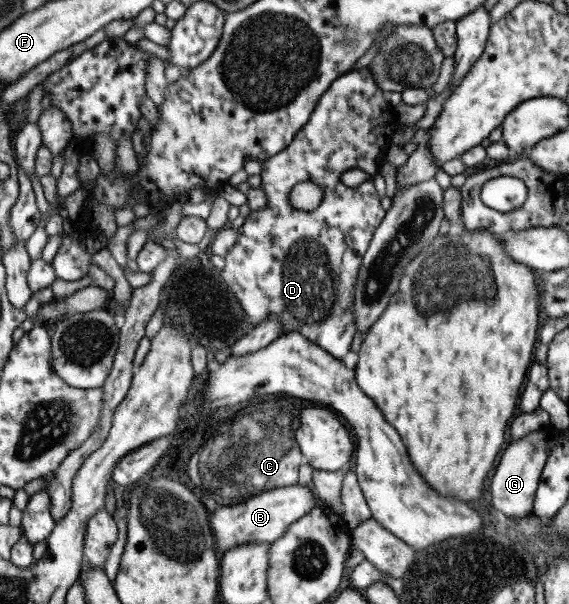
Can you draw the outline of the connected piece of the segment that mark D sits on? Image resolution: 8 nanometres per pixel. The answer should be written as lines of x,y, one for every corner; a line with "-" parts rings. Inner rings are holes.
362,67
360,69
351,69
342,76
336,78
330,83
330,86
320,95
316,106
312,109
308,120
304,123
304,126
292,137
289,145
281,150
278,154
272,157
264,159
261,162
261,172
259,174
261,178
260,189
264,192
266,197
266,204
264,209
250,211
244,217
244,223
237,229
237,238
235,244
232,246
230,251
224,255
224,267
219,271
224,284
231,290
234,298
236,298
241,310
246,314
246,318
250,321
250,324
258,325
260,321
263,321
268,315
278,317
280,319
283,332
294,332
300,333
304,338
307,338
310,342
317,344
321,349
324,349
328,354
331,354
334,358
340,359
348,352
350,348
350,342
354,338
356,332
353,323
352,314
352,292
354,292
354,285
356,282
356,275
361,263
362,255
365,253
365,249
370,243
372,234
380,222
382,217
385,215
385,211
382,210
379,202
379,196
376,194
376,190
373,186
373,177
378,174
379,161
382,160
384,148
389,142
386,134
386,126
383,122
380,122
380,118
384,118
384,112
391,113
390,105
384,100
382,91
376,86
376,81
373,79
372,73
369,68
-
358,169
364,172
368,178
361,185
355,188
346,188
343,186
340,177
341,175
349,170
-
302,181
314,181
314,184
320,186
322,190
322,201
316,209
311,211
304,211
294,209
288,201
288,194
294,184

